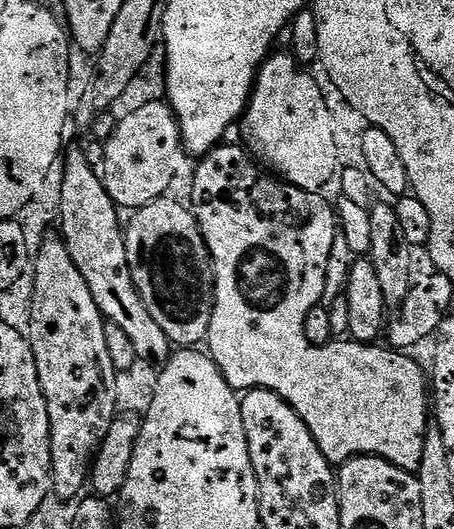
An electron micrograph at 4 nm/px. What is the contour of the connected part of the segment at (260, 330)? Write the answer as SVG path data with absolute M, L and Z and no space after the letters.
M223 143L206 153L197 161L198 169L194 172L194 181L190 184L189 207L192 209L196 222L200 226L200 234L206 243L206 249L210 252L210 262L214 266L214 309L212 318L208 326L208 334L204 341L208 354L216 362L220 374L228 382L228 386L235 390L249 390L251 388L268 388L275 392L308 426L312 438L316 440L316 446L324 454L324 458L329 460L331 465L341 466L354 456L379 456L392 466L400 466L406 472L417 473L418 466L421 464L421 454L425 445L426 429L428 419L432 412L431 405L428 403L428 376L422 373L422 368L405 351L395 350L390 346L378 348L377 343L360 344L349 338L343 338L342 341L331 342L329 344L309 344L304 334L304 318L308 310L319 307L323 299L325 282L327 278L327 268L331 263L330 250L334 244L334 232L336 236L336 214L331 205L326 205L321 200L322 196L317 192L305 192L295 185L287 184L285 180L263 170L252 159L250 152L245 147L238 144Z

